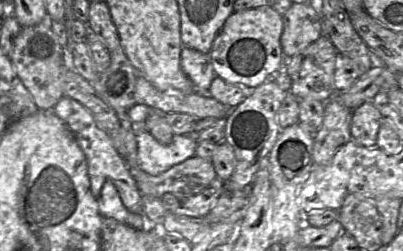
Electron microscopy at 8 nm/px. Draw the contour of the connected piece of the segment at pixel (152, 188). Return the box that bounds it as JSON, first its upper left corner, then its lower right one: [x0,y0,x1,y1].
[129,156,217,199]

